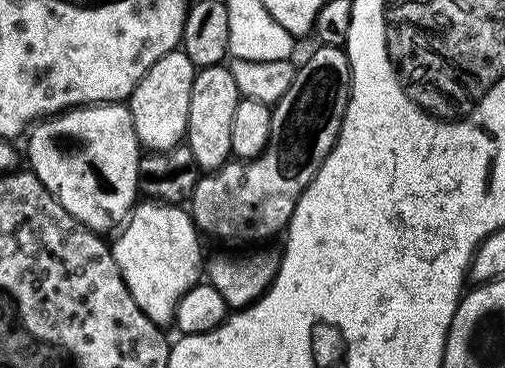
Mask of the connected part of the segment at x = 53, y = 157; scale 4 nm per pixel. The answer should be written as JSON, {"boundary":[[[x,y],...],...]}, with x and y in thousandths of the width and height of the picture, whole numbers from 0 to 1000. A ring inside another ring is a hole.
{"boundary":[[[246,280],[170,283],[115,304],[71,329],[55,351],[55,370],[55,454],[77,484],[77,495],[85,495],[93,516],[101,516],[101,527],[121,552],[125,571],[133,571],[133,582],[170,609],[182,630],[208,636],[214,620],[230,622],[263,573],[275,543],[271,476],[283,405],[271,389],[263,313]]]}

